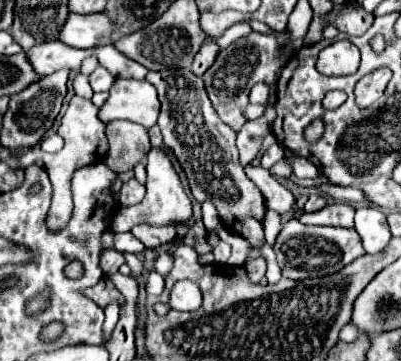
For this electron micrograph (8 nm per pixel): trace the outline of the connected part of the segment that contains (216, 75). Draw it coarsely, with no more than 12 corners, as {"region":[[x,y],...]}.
{"region":[[251,31],[221,49],[203,75],[215,111],[239,131],[249,89],[275,83],[273,33]]}

